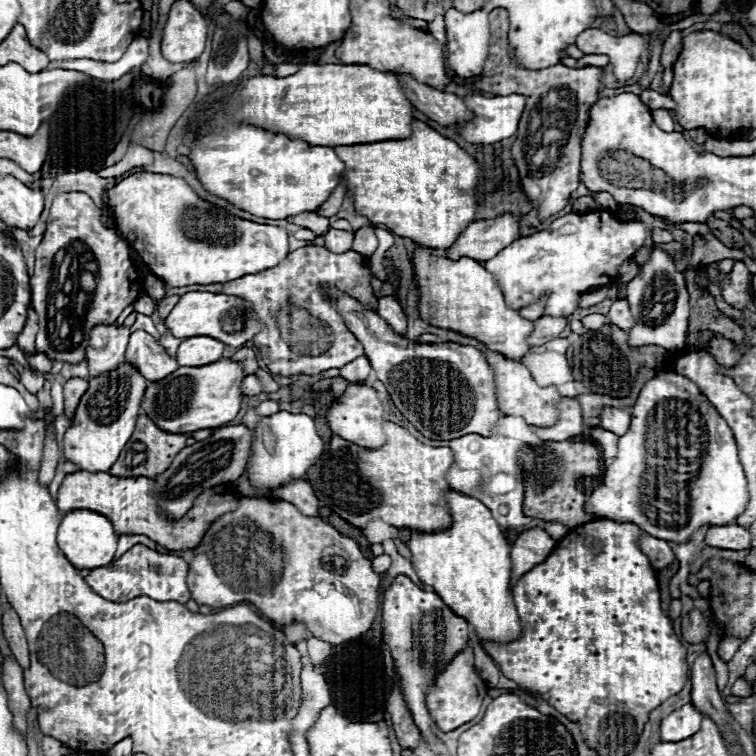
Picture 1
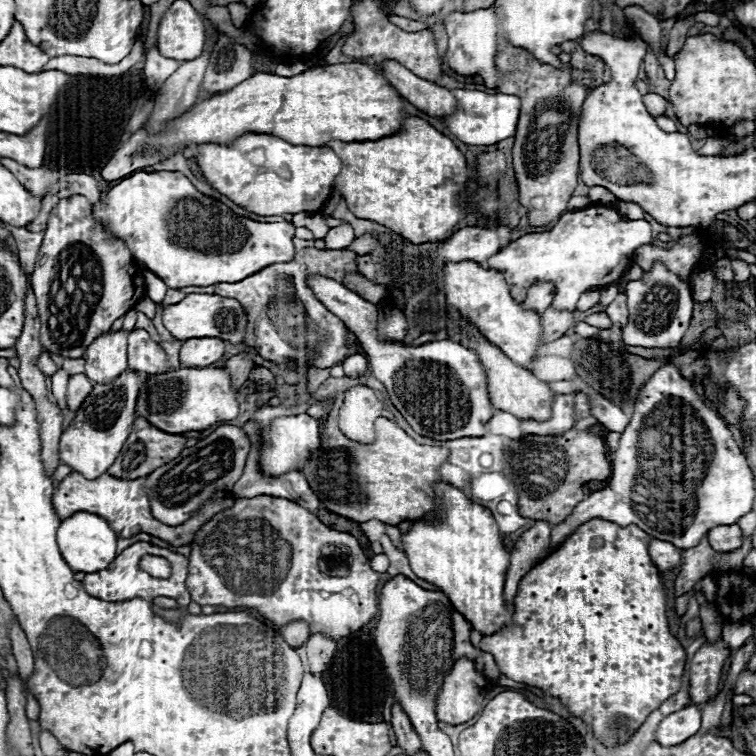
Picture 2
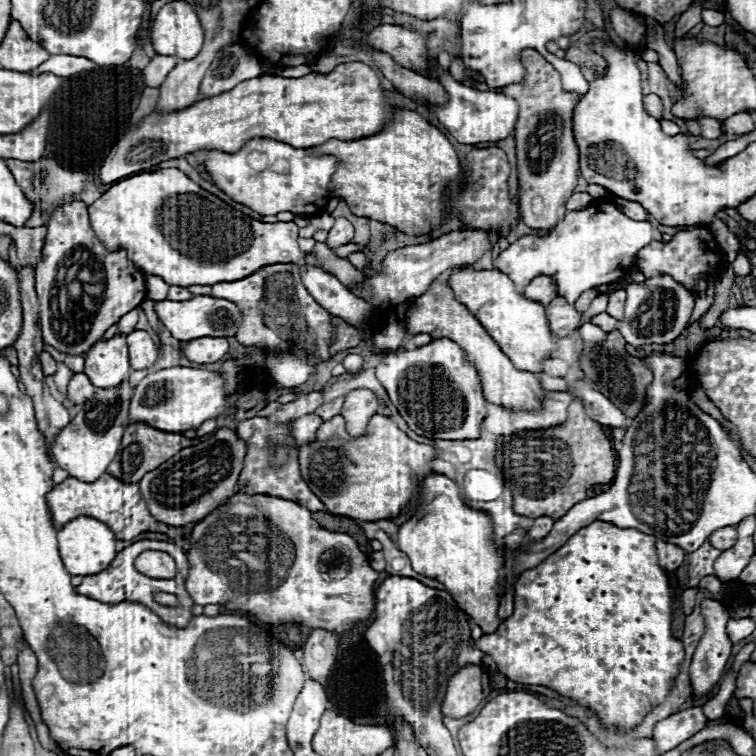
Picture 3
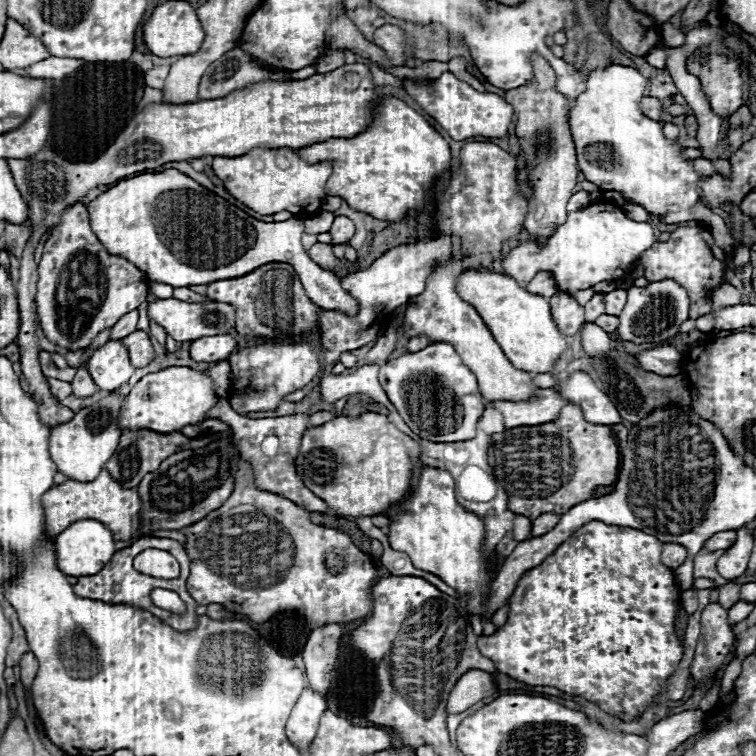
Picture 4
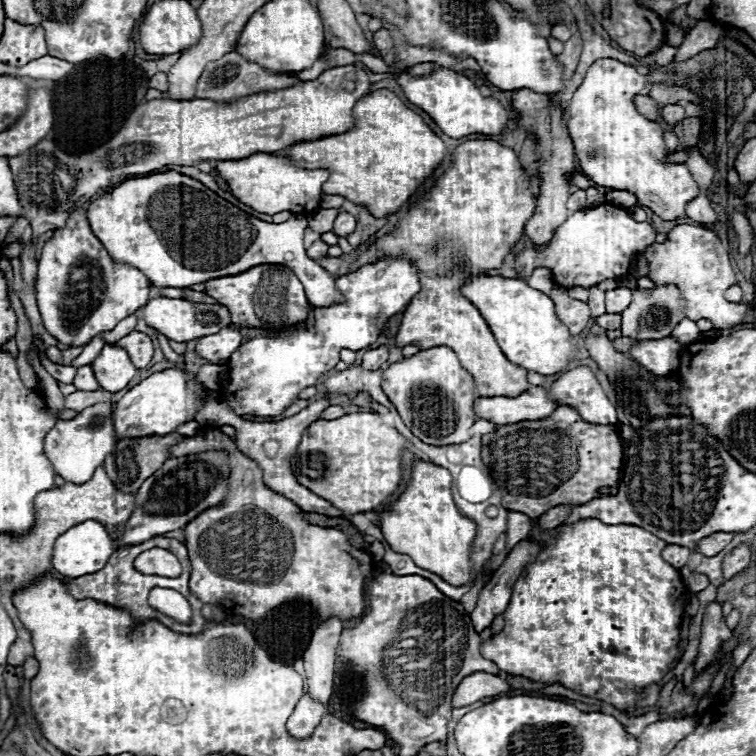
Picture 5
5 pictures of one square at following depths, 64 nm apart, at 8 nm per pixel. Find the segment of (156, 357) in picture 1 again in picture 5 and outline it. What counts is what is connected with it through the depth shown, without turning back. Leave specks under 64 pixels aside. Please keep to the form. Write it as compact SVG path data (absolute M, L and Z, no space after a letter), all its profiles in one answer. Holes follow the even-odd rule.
M130 332L128 336L124 336L122 340L116 342L116 346L124 348L132 360L132 364L136 368L146 368L152 360L152 354L154 354L154 346L152 346L152 340L142 334L142 332Z

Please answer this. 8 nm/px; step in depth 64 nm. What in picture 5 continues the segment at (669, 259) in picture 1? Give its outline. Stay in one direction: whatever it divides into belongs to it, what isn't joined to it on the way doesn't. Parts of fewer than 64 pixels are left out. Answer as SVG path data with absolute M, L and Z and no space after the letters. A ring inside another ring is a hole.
M674 284L654 286L652 290L632 290L632 302L622 312L622 336L632 340L660 340L670 336L684 316L684 298Z

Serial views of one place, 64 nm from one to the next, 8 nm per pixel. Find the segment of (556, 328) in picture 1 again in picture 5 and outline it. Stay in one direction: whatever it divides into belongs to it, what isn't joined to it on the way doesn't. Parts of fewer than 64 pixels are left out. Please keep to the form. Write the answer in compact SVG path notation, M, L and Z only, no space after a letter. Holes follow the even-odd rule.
M554 288L550 292L550 298L556 306L556 314L558 318L568 326L572 336L578 336L580 332L584 332L590 326L590 308L586 302L580 300L572 300L566 292L566 288Z

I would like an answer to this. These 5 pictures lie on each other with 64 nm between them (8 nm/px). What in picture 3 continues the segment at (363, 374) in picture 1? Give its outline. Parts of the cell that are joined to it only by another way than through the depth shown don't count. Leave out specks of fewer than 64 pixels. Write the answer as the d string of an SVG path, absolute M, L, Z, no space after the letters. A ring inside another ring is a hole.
M348 354L342 364L344 364L344 368L346 368L348 374L356 374L356 372L362 370L362 356L358 356L358 354Z

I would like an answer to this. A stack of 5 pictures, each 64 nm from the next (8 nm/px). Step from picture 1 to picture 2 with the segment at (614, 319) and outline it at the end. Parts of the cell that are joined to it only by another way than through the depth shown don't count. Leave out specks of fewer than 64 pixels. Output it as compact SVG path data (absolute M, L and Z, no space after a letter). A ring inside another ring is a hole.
M618 294L616 300L606 308L606 314L610 316L610 320L618 326L626 326L628 324L628 308L626 308L626 296Z

